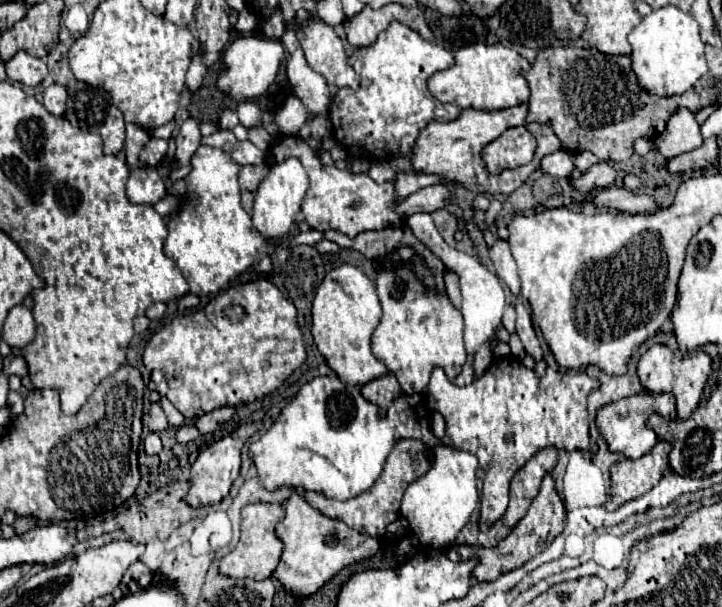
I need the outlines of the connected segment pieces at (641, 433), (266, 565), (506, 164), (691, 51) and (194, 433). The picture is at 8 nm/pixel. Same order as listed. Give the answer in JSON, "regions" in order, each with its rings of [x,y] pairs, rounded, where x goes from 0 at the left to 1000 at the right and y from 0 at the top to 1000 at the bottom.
{"regions":[[[[888,644],[877,654],[863,654],[857,661],[841,664],[827,677],[827,703],[830,703],[832,717],[841,723],[846,743],[855,743],[855,746],[863,746],[866,753],[882,756],[882,753],[893,750],[896,743],[902,743],[902,736],[910,730],[907,710],[896,700],[896,687],[902,680],[913,680],[918,687],[935,687],[938,684],[935,654],[929,647]]],[[[348,829],[334,842],[334,891],[328,901],[306,921],[303,941],[314,951],[348,951],[353,957],[370,954],[386,931],[392,911],[392,891],[381,878],[381,865],[392,855],[395,842],[386,829]]],[[[708,213],[686,229],[686,236],[675,239],[675,249],[669,249],[669,262],[680,285],[691,285],[697,278],[730,272],[738,262],[741,242],[744,229],[730,213]]],[[[924,8],[916,15],[904,15],[891,35],[874,51],[871,71],[877,77],[877,117],[896,143],[896,150],[907,150],[910,157],[943,157],[954,150],[976,120],[976,71],[971,68],[968,38],[940,12]]],[[[253,700],[253,703],[245,707],[242,720],[245,720],[248,730],[262,730],[262,727],[267,727],[267,723],[276,720],[276,710],[267,700]]]]}

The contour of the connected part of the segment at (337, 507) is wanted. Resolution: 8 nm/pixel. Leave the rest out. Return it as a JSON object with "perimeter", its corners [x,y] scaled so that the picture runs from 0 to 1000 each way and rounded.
{"perimeter":[[[558,723],[547,733],[542,750],[536,753],[536,766],[533,766],[528,786],[519,792],[519,799],[511,809],[503,809],[500,815],[494,815],[489,822],[481,822],[481,825],[456,822],[456,819],[450,819],[447,812],[439,812],[439,809],[422,809],[422,822],[425,822],[425,829],[431,829],[431,835],[447,842],[447,848],[470,855],[470,858],[481,862],[486,871],[525,888],[525,885],[533,881],[536,865],[542,865],[544,858],[550,858],[555,852],[553,839],[555,839],[561,806],[575,789],[589,783],[594,773],[597,773],[597,740],[580,723],[572,723],[572,727]]]}

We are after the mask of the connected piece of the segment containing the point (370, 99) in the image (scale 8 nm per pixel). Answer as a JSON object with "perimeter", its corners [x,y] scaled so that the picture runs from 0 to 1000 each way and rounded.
{"perimeter":[[[544,35],[517,74],[494,81],[483,94],[483,104],[497,120],[500,143],[494,150],[483,143],[467,150],[458,176],[458,209],[467,236],[486,259],[517,265],[519,259],[539,262],[564,255],[580,216],[597,199],[623,201],[639,186],[630,171],[604,168],[591,143],[600,120],[630,107],[627,87],[605,71],[589,68],[578,51],[553,35]]]}

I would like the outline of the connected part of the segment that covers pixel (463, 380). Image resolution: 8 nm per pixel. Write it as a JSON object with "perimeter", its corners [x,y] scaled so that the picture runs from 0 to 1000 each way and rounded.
{"perimeter":[[[650,585],[650,588],[647,588],[647,598],[644,598],[644,605],[641,605],[641,611],[639,611],[639,618],[630,621],[627,631],[636,634],[636,638],[641,638],[641,634],[647,634],[647,631],[655,628],[655,618],[658,618],[658,611],[655,611],[655,585]]]}

